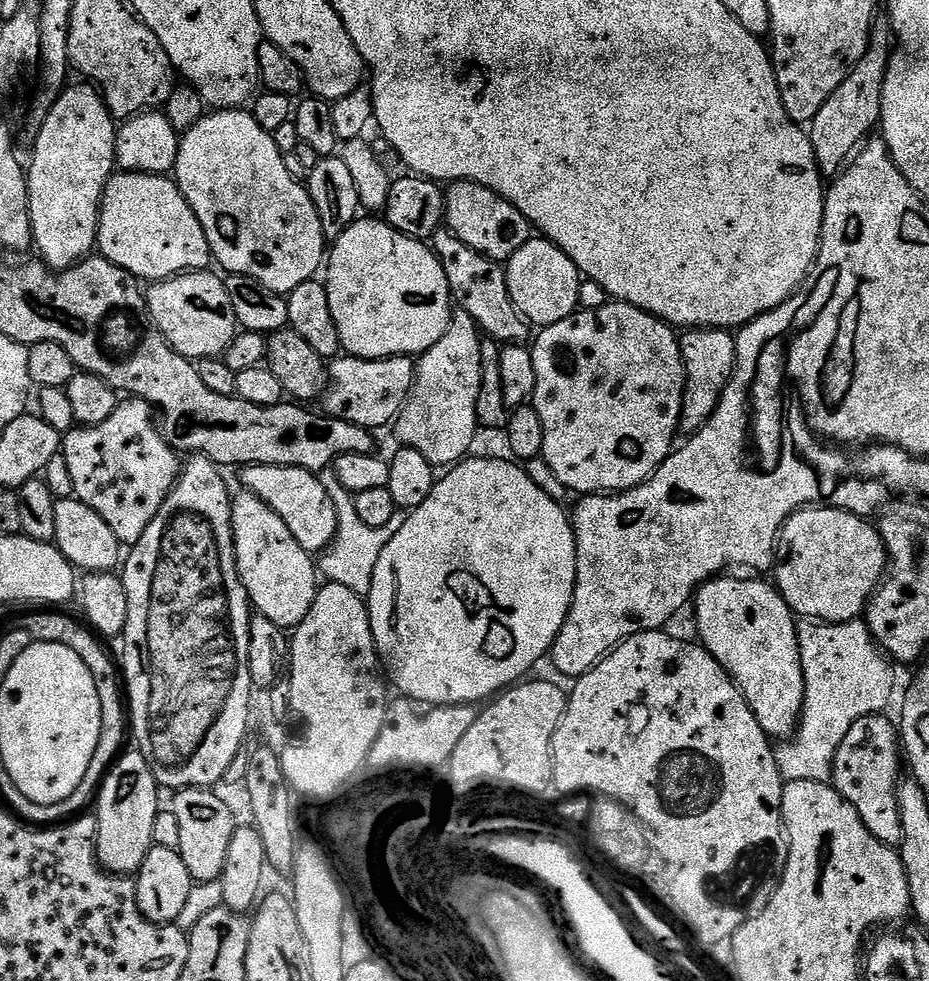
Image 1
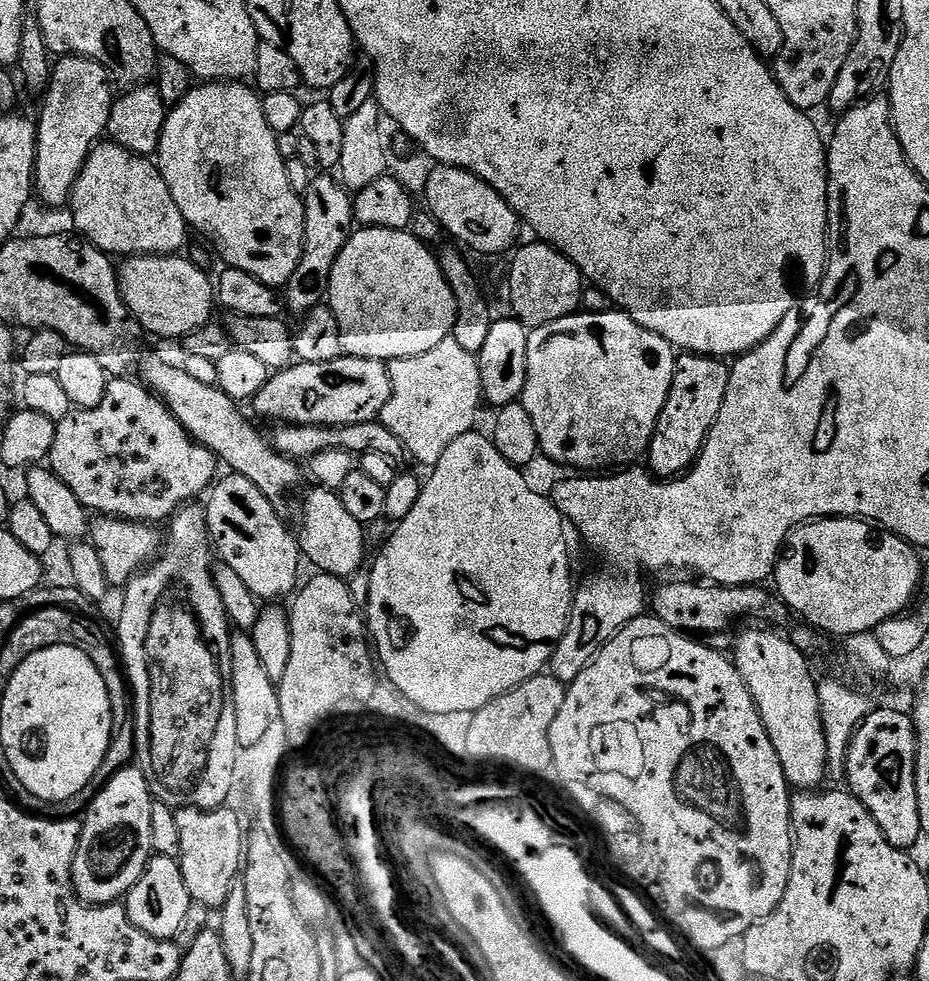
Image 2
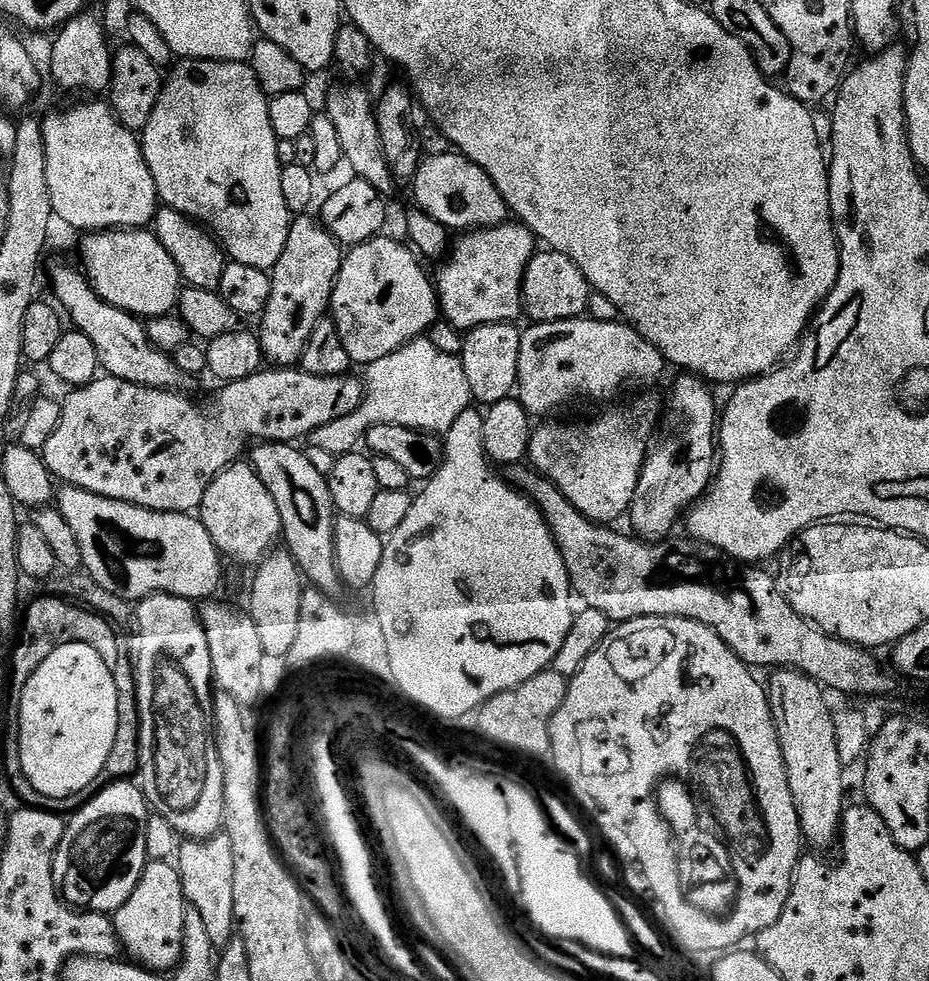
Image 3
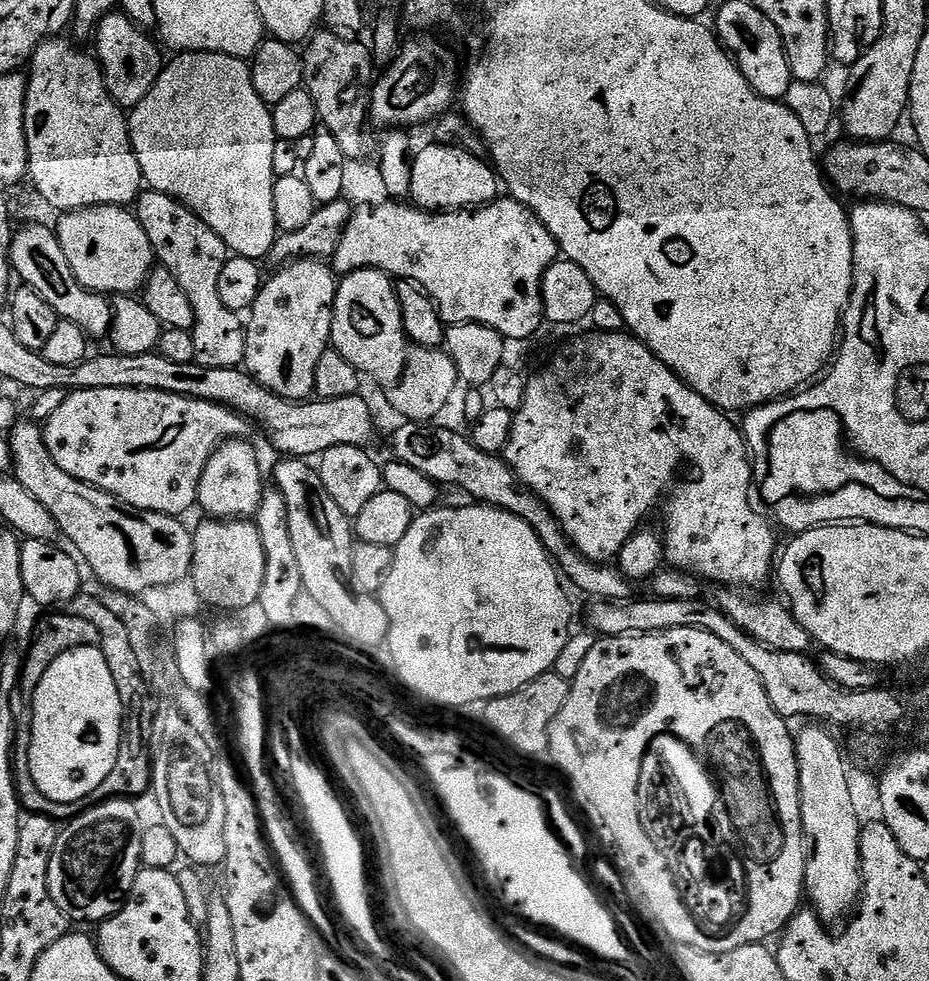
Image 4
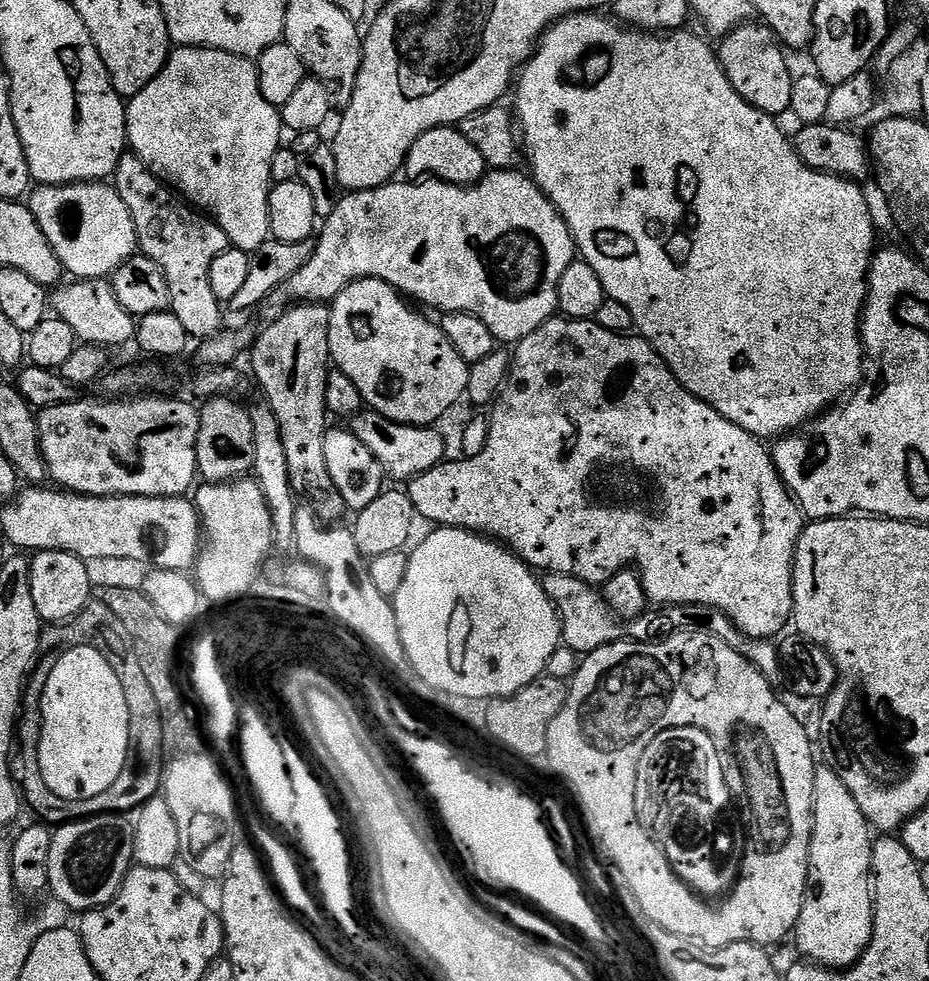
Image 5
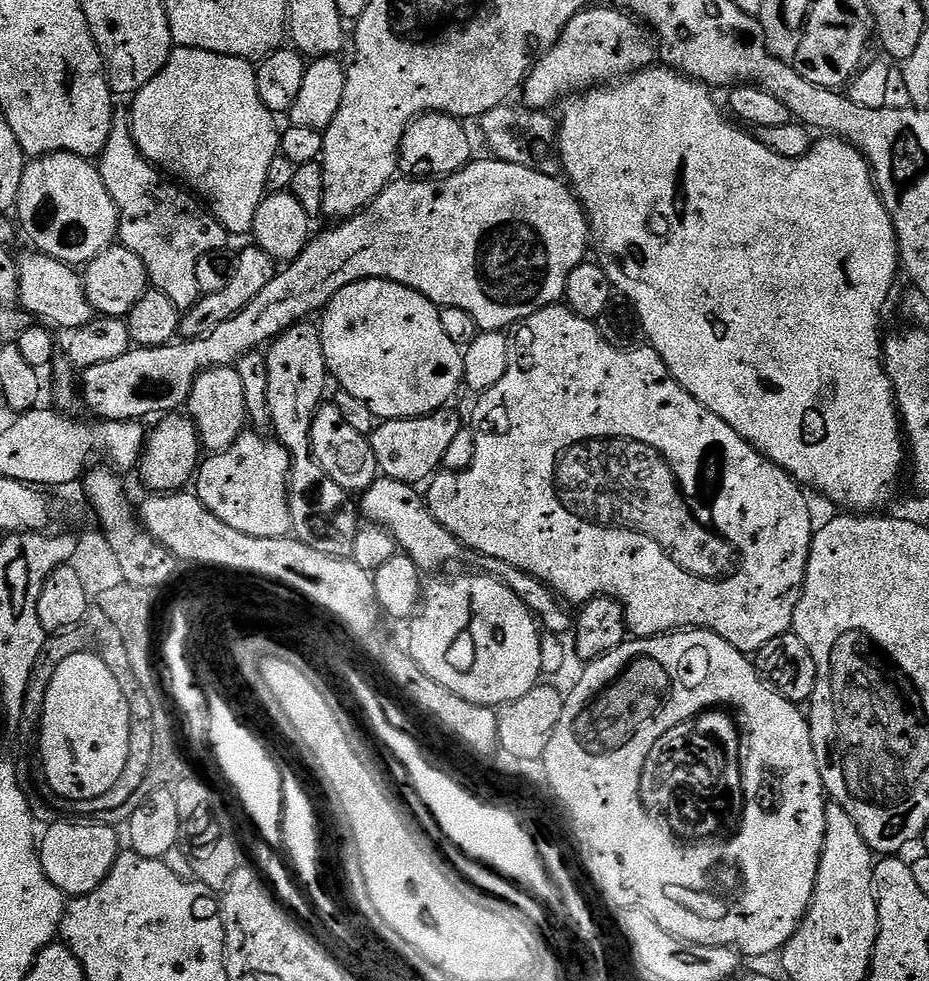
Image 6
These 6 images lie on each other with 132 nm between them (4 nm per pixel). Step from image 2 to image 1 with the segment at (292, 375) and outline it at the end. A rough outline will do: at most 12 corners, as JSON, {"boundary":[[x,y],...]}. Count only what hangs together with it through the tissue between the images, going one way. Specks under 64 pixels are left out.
{"boundary":[[407,356],[331,361],[323,415],[386,429],[415,382]]}

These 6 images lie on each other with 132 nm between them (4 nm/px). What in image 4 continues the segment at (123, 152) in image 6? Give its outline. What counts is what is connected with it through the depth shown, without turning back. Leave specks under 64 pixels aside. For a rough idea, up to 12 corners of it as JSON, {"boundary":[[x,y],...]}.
{"boundary":[[179,200],[134,211],[194,306],[194,361],[238,368],[246,324],[218,295],[228,247]]}

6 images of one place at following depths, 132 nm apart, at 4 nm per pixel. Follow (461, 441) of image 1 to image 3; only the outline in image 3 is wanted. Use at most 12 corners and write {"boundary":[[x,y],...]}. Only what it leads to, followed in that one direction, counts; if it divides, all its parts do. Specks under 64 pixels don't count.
{"boundary":[[426,336],[367,365],[359,409],[309,447],[355,451],[378,425],[440,436],[472,404]]}

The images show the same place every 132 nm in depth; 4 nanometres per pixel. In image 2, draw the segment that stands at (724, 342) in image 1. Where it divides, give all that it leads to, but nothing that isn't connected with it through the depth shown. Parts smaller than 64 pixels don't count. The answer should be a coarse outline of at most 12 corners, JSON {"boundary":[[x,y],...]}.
{"boundary":[[680,354],[647,467],[679,478],[704,449],[730,368]]}

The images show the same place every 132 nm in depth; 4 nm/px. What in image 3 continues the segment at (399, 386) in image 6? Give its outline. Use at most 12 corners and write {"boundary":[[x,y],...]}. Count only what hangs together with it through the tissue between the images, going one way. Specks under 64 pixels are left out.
{"boundary":[[381,234],[345,255],[330,316],[356,366],[423,337],[433,277]]}

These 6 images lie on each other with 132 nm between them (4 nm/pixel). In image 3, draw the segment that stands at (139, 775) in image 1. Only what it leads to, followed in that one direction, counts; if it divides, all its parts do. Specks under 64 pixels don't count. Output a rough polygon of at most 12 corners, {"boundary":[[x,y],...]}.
{"boundary":[[132,782],[67,821],[54,878],[69,908],[115,914],[148,867]]}

